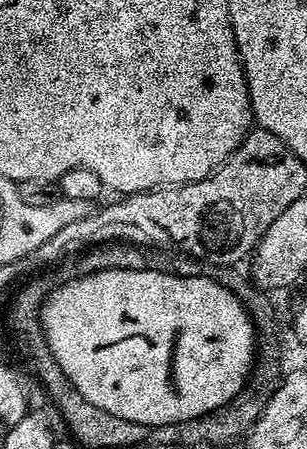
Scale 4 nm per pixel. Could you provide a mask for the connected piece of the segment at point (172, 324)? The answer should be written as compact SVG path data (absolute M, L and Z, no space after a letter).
M107 269L96 271L90 275L77 275L66 281L62 287L48 292L47 301L42 302L39 312L41 331L45 335L46 345L53 355L59 369L67 377L69 386L83 393L83 397L91 405L99 409L107 409L107 413L115 413L115 417L123 417L123 421L135 421L147 428L171 425L172 422L187 421L189 418L203 417L212 410L219 409L229 403L237 394L245 389L246 380L254 370L255 332L253 323L239 297L224 288L216 278L208 275L179 277L151 270Z

